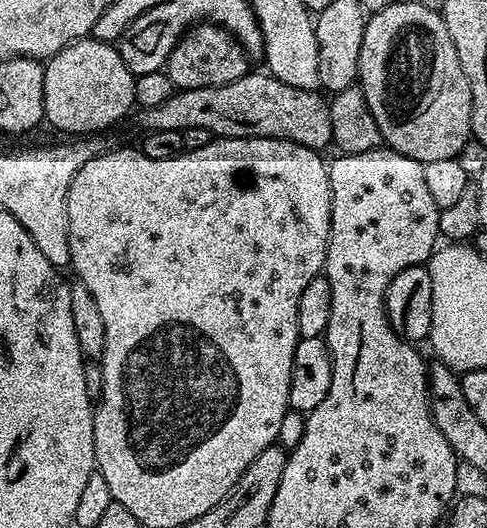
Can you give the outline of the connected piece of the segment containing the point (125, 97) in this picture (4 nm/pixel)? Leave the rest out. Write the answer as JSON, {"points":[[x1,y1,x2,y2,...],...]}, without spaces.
{"points":[[92,36,70,42,43,67,45,72,46,125,63,130,67,136,95,136,107,132,135,106,136,75,125,64,118,49,110,42]]}

